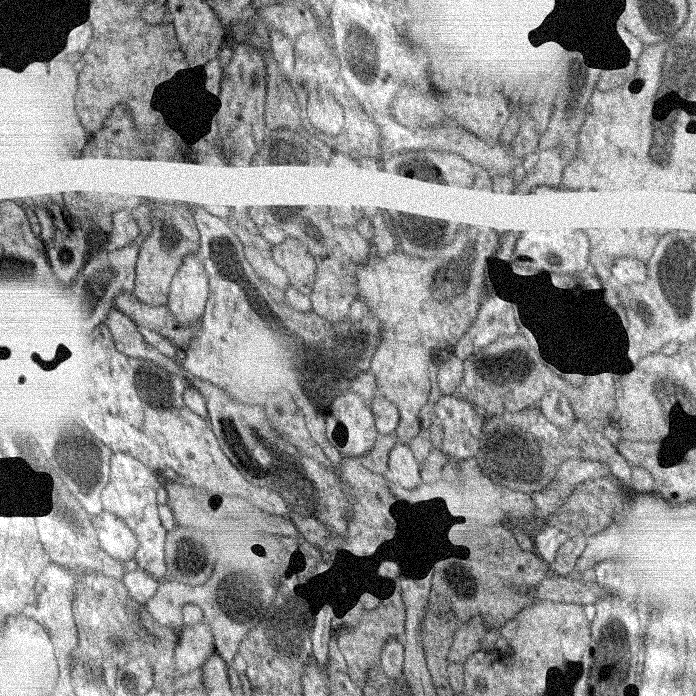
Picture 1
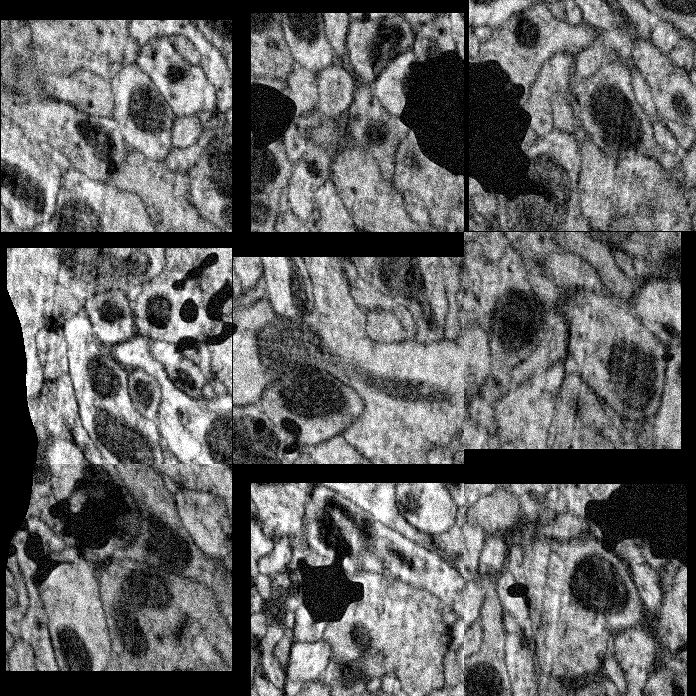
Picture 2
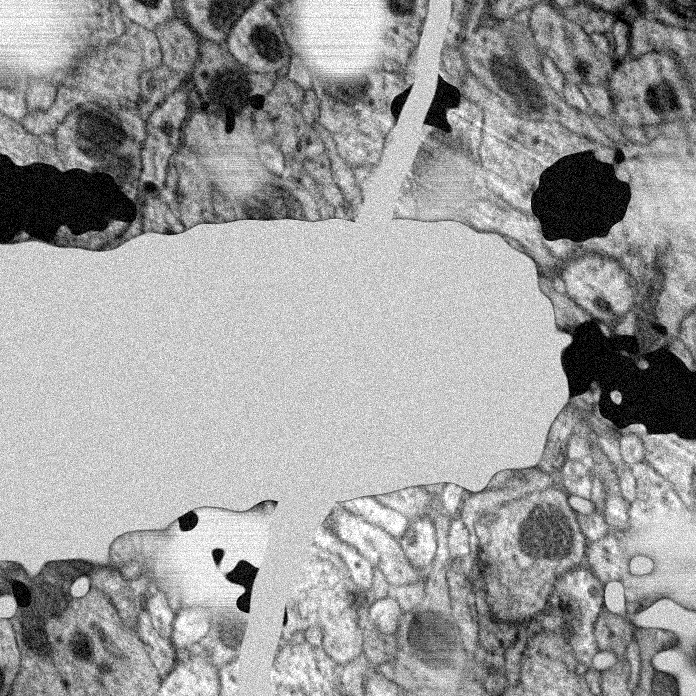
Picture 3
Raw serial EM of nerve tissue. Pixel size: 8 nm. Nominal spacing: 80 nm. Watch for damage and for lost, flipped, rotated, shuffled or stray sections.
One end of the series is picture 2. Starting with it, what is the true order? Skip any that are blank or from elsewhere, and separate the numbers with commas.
2, 3, 1

